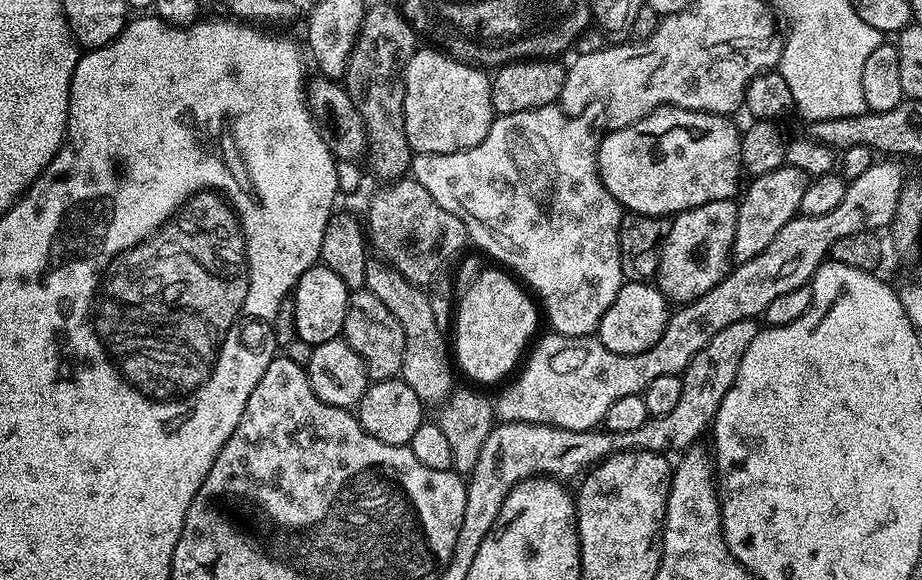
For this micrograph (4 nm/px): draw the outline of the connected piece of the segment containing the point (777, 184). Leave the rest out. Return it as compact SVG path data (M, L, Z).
M775 168L761 176L751 177L748 189L743 189L738 200L738 226L734 230L731 259L736 264L754 258L754 254L762 254L770 242L774 242L774 234L786 226L800 212L802 194L806 194L810 177L797 168Z

